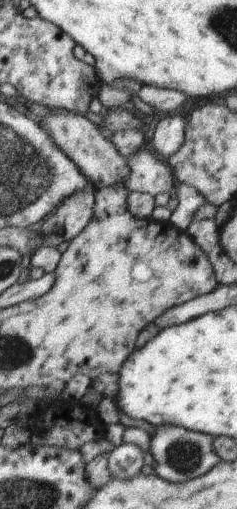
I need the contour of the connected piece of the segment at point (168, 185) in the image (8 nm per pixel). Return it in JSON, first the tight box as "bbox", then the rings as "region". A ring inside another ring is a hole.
{"bbox":[124,147,173,197],"region":[[[141,147],[126,158],[129,173],[124,186],[129,192],[145,192],[155,197],[157,193],[173,189],[172,171],[164,159],[153,151]]]}

